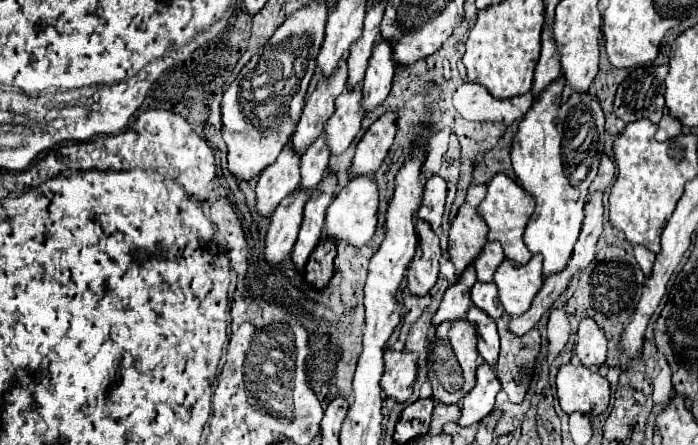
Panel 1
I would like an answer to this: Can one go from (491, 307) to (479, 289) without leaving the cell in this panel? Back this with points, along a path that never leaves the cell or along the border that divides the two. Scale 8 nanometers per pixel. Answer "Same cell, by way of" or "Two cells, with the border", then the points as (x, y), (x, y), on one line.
Same cell, by way of (489, 295)

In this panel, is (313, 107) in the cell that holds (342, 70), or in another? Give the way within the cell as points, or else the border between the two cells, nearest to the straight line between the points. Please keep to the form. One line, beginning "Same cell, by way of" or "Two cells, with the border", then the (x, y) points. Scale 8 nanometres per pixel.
Same cell, by way of (314, 108)

